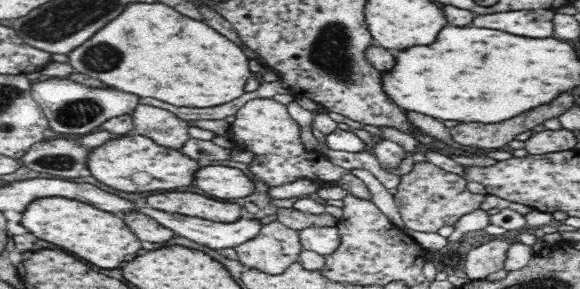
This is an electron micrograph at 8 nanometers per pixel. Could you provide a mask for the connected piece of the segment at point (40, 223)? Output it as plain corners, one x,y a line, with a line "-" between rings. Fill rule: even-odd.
48,197
40,201
36,199
22,212
22,225
38,239
50,241
102,269
120,267
126,261
126,257
136,255
141,247
138,237
116,215
92,209
92,205
84,205
80,201
70,201
64,197

